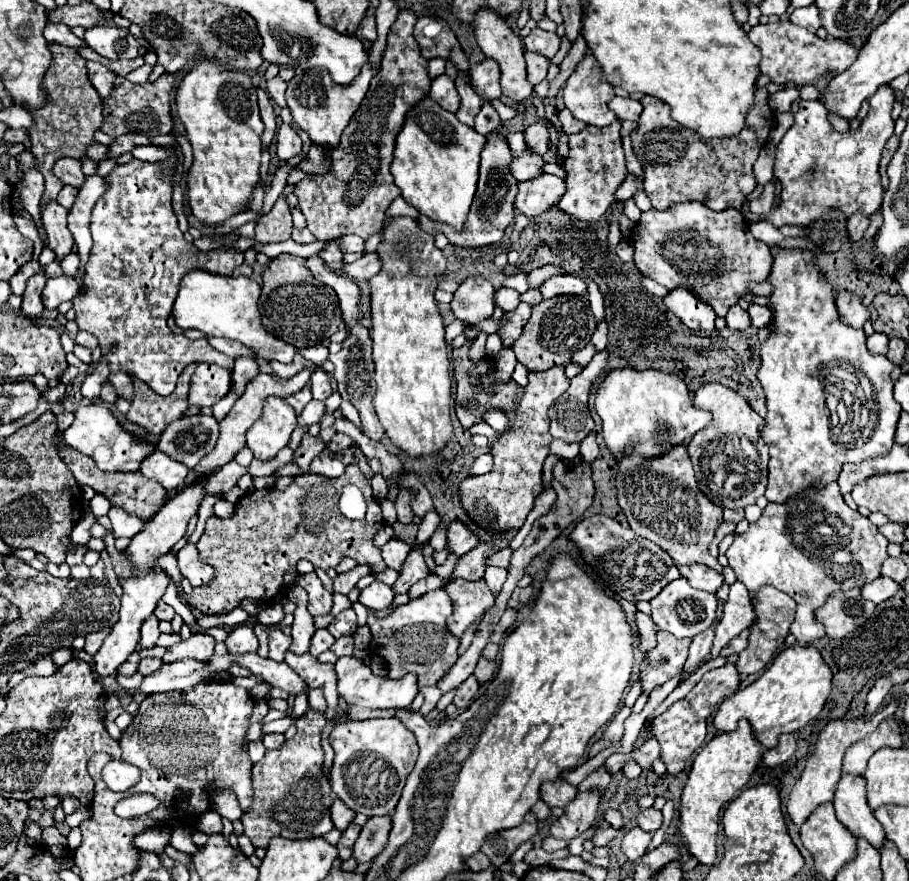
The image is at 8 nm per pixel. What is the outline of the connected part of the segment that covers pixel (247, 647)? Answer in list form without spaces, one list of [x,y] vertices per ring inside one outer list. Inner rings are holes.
[[[246,623],[230,629],[224,643],[228,647],[228,653],[246,653],[246,651],[256,651],[258,649],[258,639],[256,639],[252,627],[246,625]]]

